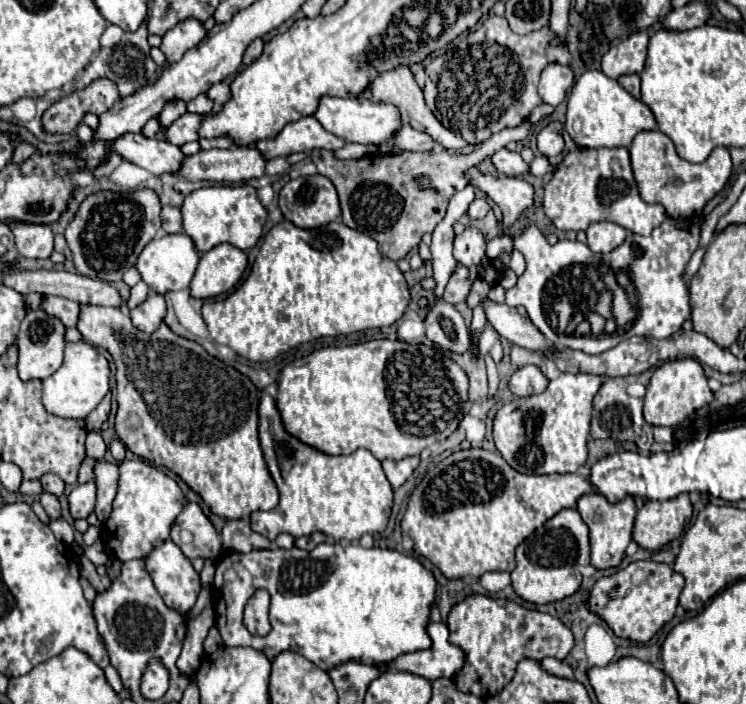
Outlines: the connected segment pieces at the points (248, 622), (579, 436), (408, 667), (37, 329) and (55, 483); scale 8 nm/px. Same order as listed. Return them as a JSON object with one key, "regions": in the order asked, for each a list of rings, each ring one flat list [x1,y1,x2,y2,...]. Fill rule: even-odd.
{"regions":[[[257,590,247,606,245,606,245,616,243,616,243,624,251,634,257,636,265,636,271,632,271,624,269,624,269,606,271,606,271,598,269,592,265,590]],[[561,374,543,394,503,404,493,420,493,438,505,462,523,474,571,474,585,466,591,400,601,382,603,378,593,374]],[[431,622,427,632,429,632,429,636,433,640,433,646,429,650,399,656,397,660,393,660,389,664,389,668,411,672,411,674,423,676,427,680,455,678,455,674,465,664,465,652,459,646,449,642,447,624]],[[29,310,25,320,21,322,21,330,19,330,19,338,17,338,17,346,19,346,19,362,17,362,17,370,19,370,19,378,23,382,27,380,45,380,49,378,63,362,63,348,65,348,65,326,61,324,61,320,47,316,41,310]],[[45,474,45,476,41,478,41,484,43,484,43,488,45,488,47,492,51,492,51,494,55,494,55,496,61,496,63,490,65,490,65,482,63,482,57,474]]]}

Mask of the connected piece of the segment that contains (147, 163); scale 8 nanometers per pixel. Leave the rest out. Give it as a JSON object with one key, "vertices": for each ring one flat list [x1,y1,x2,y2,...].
{"vertices":[[143,134,121,136,121,140,113,144,113,150,155,176,179,172,187,158,179,146,173,146,167,140,149,140]]}

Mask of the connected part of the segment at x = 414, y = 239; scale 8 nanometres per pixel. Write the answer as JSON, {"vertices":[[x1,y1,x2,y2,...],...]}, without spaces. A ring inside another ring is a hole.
{"vertices":[[313,150,311,160,315,162,317,172,321,176,329,178,333,182,333,186,337,188,337,194,341,200,343,222,349,228,359,230,359,232,371,236,373,240,377,240,381,254,395,262,405,258,411,248,419,246,423,234,427,234,427,232,431,234,435,230,435,226,445,218,445,210,447,210,451,196,467,186,467,180,463,178,465,168,473,166,473,156,451,156,451,154,445,154,443,150,403,152,403,154,369,154,359,160,337,160,337,158,333,158,331,150],[419,178,429,178,431,184,421,188,417,182]]}

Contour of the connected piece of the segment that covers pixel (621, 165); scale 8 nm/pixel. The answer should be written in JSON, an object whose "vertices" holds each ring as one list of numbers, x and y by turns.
{"vertices":[[577,148,569,152,545,186,543,208,557,230,575,232,585,230,591,222,609,220,625,230,649,236,651,230,667,218,661,204,647,204,641,200,627,148]]}

